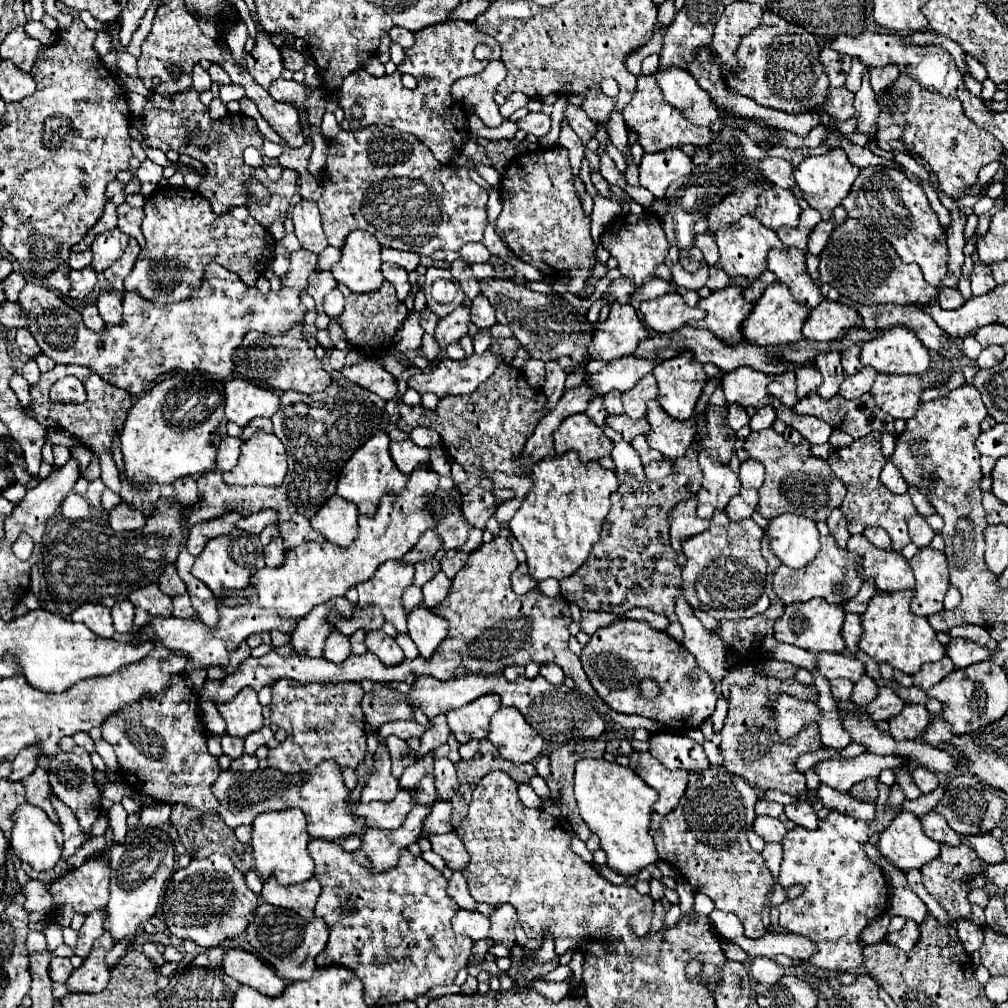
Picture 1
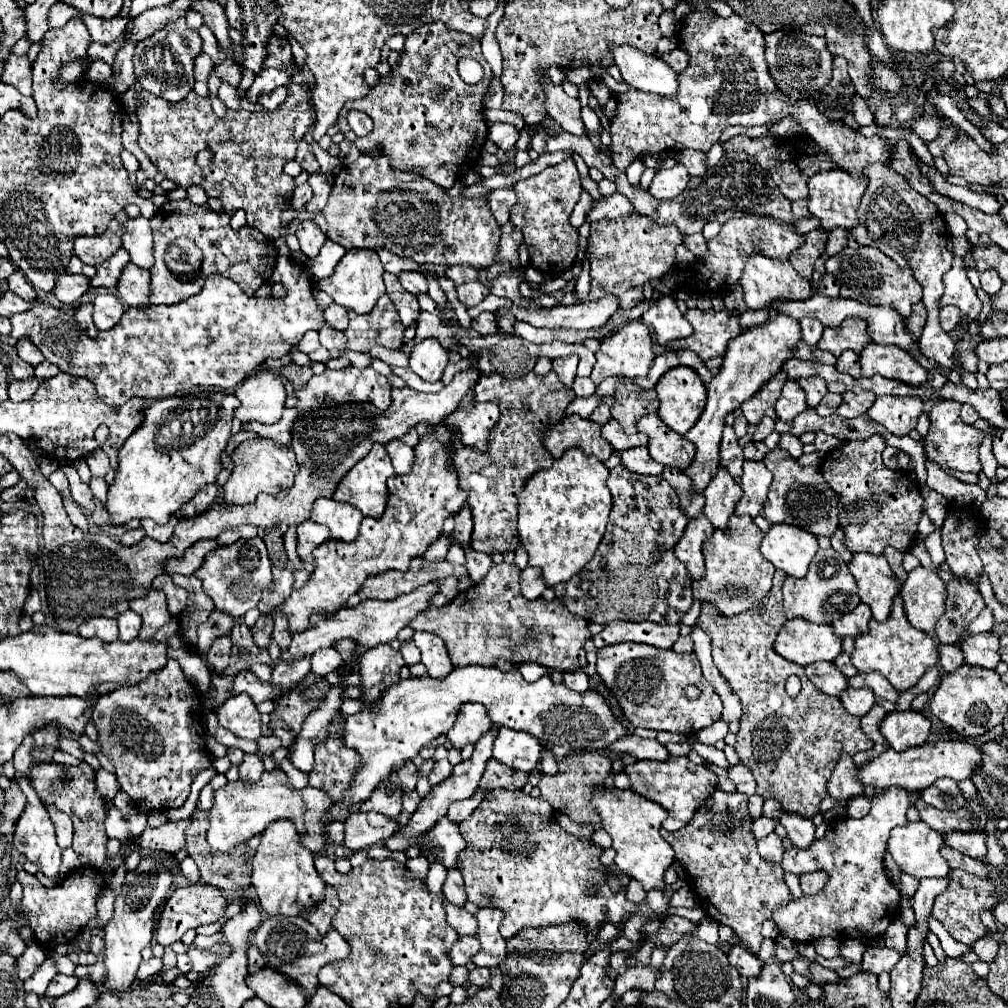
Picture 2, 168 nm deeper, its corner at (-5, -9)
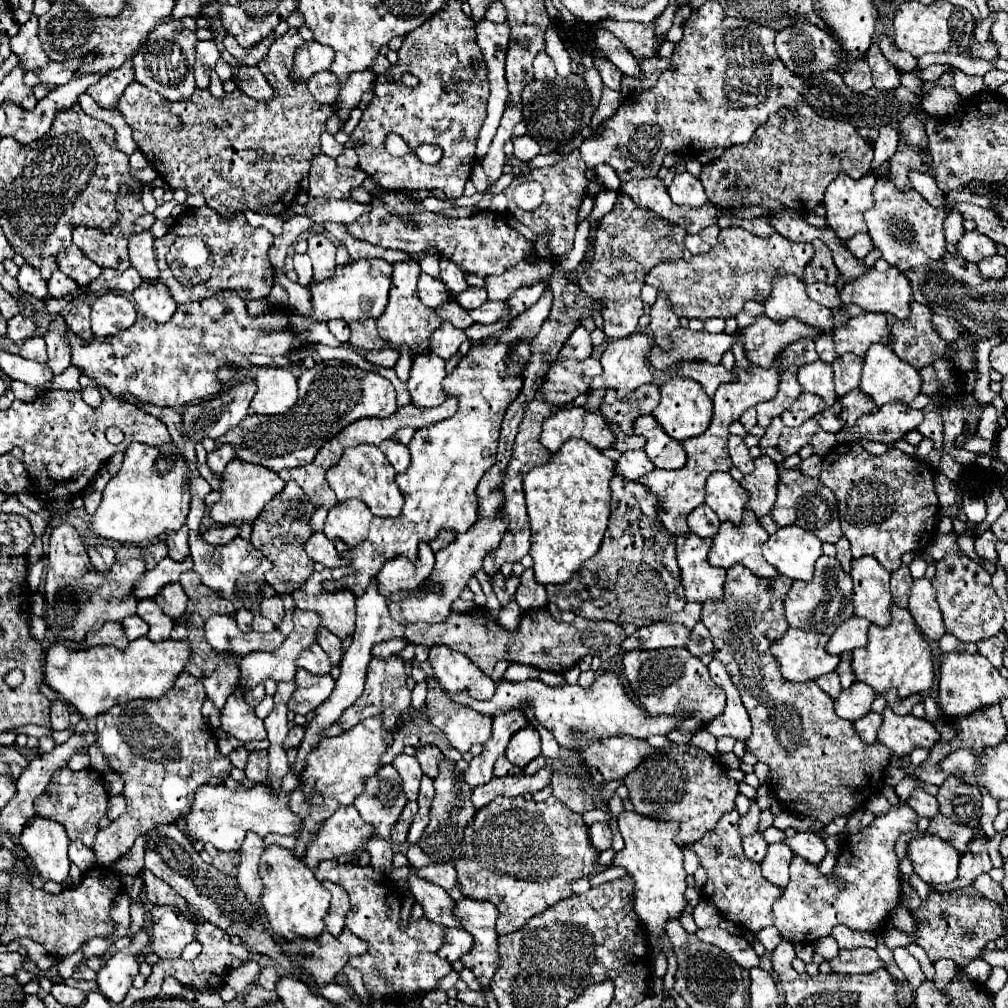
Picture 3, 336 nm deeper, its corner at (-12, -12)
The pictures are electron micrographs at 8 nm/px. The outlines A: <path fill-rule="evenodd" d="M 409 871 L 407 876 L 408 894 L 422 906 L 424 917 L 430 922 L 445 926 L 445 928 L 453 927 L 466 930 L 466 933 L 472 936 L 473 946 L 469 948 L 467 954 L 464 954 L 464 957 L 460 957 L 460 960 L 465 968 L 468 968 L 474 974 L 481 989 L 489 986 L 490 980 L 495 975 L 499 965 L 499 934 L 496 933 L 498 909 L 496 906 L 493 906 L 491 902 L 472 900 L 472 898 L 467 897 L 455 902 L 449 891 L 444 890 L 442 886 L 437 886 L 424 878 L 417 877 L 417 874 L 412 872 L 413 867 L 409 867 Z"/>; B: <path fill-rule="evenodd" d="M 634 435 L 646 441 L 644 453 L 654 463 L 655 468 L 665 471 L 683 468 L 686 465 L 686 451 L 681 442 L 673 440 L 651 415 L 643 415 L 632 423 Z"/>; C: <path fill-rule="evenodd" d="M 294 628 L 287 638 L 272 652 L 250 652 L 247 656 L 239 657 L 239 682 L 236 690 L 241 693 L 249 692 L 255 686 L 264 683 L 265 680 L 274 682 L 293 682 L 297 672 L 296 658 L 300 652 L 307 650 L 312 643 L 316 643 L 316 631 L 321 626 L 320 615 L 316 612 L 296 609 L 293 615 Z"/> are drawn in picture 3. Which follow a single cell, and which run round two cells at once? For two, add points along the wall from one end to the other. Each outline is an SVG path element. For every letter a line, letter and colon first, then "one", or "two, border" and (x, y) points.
A: two, border (454, 900), (452, 915), (462, 928)
B: one
C: one

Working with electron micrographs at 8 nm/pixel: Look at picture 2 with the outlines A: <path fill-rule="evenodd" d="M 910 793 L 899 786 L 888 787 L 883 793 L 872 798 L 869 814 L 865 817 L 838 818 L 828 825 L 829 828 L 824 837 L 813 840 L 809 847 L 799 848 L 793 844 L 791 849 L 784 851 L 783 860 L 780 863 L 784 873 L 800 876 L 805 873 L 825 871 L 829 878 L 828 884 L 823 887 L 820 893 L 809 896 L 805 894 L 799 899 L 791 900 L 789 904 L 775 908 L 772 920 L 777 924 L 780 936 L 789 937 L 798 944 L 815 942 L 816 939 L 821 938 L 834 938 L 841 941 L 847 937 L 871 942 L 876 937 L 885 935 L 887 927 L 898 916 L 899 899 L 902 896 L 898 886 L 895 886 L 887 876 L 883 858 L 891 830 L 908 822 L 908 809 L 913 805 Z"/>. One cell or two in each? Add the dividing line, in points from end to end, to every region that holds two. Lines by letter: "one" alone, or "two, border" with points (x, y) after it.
A: one

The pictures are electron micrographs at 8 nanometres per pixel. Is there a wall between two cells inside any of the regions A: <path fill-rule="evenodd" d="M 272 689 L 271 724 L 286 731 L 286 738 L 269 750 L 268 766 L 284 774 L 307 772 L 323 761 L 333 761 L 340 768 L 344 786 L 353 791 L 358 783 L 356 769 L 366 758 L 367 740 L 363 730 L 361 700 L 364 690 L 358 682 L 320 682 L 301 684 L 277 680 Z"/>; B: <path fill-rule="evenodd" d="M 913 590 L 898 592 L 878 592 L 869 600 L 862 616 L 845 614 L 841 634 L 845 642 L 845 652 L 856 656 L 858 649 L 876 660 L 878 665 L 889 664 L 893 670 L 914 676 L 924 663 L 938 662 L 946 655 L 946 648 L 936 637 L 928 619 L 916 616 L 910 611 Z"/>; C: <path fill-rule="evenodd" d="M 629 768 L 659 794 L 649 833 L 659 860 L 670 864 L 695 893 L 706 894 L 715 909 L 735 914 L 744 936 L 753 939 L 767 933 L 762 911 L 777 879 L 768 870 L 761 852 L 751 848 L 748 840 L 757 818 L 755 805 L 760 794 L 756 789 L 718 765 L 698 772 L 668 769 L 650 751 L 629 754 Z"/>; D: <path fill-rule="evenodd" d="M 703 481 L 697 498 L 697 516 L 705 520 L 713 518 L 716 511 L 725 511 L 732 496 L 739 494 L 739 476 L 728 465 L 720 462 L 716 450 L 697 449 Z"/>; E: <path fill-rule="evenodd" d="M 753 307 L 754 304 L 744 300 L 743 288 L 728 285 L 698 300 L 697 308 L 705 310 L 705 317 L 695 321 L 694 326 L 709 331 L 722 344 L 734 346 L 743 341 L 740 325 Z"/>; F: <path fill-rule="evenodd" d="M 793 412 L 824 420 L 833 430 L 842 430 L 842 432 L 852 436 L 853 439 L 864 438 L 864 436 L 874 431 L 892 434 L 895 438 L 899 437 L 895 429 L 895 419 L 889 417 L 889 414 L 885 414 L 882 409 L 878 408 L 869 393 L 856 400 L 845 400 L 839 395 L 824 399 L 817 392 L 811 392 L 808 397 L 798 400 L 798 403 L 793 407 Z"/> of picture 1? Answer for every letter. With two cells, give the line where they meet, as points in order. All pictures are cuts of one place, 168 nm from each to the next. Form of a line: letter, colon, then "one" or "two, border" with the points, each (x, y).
A: one
B: two, border (860, 616), (861, 633), (857, 642), (859, 648)
C: two, border (689, 772), (687, 786), (675, 808), (665, 814), (653, 811)
D: one
E: one
F: one

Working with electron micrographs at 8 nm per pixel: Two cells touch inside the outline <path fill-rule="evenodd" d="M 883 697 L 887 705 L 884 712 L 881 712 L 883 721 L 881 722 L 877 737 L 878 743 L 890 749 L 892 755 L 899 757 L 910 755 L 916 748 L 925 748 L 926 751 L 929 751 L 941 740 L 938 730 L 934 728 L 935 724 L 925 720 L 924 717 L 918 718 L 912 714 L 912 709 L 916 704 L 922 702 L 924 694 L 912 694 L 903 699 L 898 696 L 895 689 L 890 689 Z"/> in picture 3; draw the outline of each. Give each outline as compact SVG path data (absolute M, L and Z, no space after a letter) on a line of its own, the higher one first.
M890 689L886 694L883 695L887 706L889 706L892 712L899 714L899 716L905 716L912 713L912 709L916 704L922 702L924 694L912 694L907 698L900 698L895 689Z
M886 705L878 730L878 743L892 751L892 755L906 756L916 748L932 749L941 740L935 724L912 713L899 716Z

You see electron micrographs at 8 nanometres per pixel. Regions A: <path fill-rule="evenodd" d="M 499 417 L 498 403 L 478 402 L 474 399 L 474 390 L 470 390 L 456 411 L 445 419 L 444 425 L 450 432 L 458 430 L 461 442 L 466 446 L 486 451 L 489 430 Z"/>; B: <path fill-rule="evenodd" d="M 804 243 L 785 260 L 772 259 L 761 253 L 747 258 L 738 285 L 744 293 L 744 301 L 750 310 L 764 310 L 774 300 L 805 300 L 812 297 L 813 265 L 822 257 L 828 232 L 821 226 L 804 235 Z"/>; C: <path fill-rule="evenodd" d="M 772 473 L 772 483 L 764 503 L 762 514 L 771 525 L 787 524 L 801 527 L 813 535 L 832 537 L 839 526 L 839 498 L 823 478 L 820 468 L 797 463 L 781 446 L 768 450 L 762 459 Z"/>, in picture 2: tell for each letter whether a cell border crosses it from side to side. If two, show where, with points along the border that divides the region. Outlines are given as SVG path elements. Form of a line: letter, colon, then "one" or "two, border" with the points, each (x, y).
A: one
B: two, border (788, 259), (793, 269), (810, 281)
C: one

